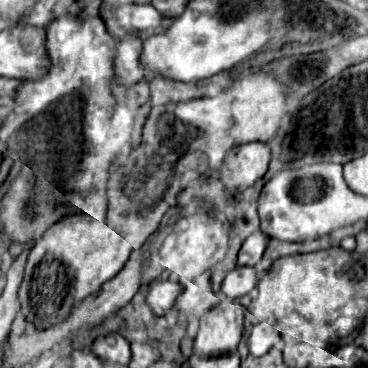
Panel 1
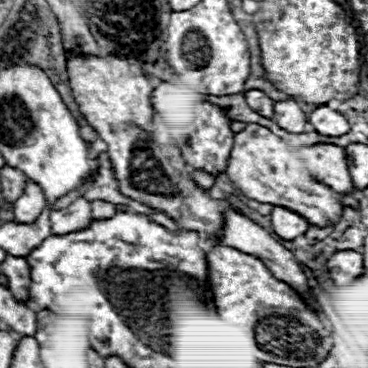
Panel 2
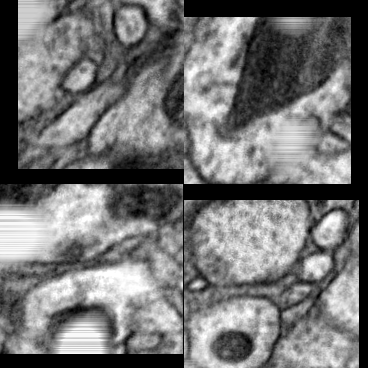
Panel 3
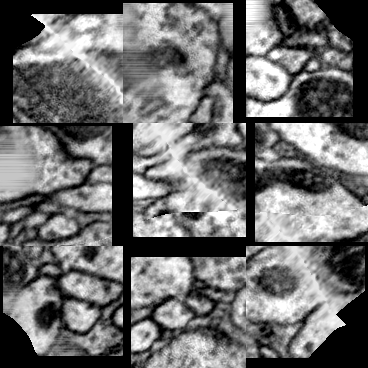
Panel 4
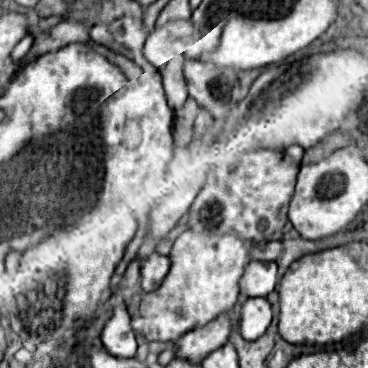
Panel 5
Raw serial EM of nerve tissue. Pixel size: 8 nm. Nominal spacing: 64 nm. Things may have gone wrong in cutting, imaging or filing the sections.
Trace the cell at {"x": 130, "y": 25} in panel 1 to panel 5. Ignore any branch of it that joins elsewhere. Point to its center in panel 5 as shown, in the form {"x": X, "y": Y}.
{"x": 171, "y": 47}

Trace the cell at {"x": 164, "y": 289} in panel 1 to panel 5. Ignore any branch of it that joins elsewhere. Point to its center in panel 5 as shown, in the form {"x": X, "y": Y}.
{"x": 152, "y": 270}

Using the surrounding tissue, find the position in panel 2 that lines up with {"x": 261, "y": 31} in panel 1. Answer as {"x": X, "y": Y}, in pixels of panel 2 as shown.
{"x": 38, "y": 93}

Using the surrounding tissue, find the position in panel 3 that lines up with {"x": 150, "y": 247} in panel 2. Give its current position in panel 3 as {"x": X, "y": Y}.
{"x": 222, "y": 62}

